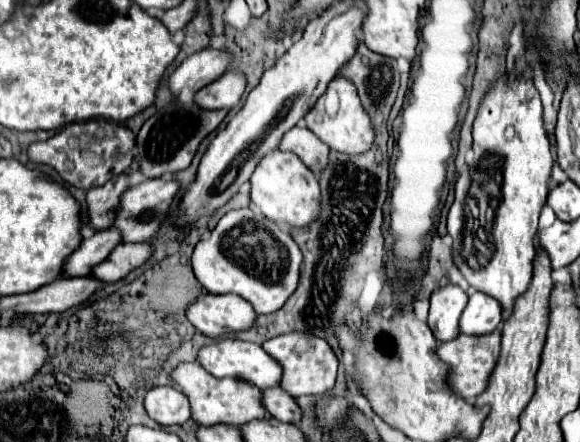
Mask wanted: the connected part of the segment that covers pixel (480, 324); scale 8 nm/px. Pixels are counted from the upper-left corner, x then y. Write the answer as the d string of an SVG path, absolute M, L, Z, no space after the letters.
M473 292L461 314L459 328L463 334L489 334L503 320L501 304L483 292Z

